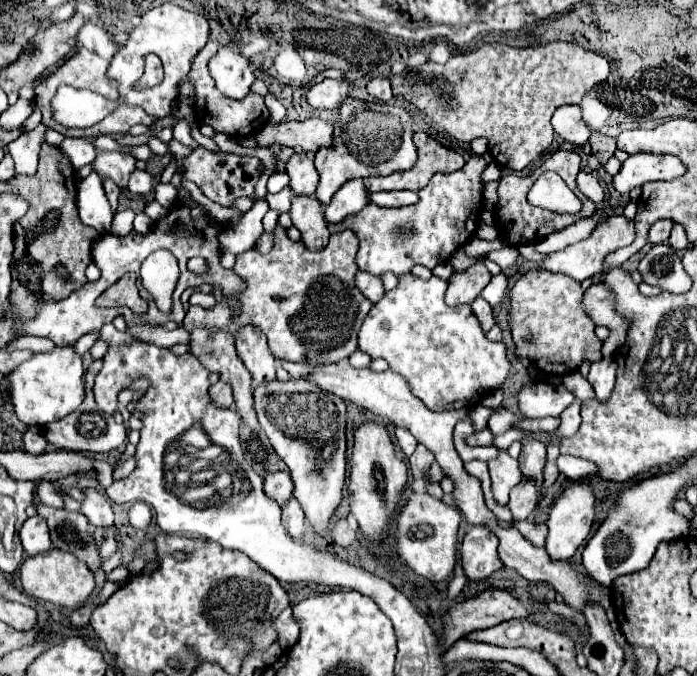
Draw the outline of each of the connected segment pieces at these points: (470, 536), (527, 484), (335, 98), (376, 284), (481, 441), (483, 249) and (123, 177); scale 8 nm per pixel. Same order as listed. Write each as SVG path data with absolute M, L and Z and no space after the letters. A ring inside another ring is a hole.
M471 525L463 537L461 545L463 571L469 579L491 577L501 569L501 559L497 557L497 535L489 525Z
M523 479L517 487L511 489L511 499L509 499L509 509L513 513L513 519L527 519L539 503L539 493L535 487L535 481Z
M325 78L309 89L307 101L315 109L333 110L349 96L349 90L350 85L346 80Z
M357 271L357 277L355 277L355 285L359 287L359 291L371 301L371 303L377 303L383 295L385 295L385 289L383 289L383 283L379 277L371 275L371 273L365 273L365 271Z
M485 427L483 431L475 433L475 435L469 435L469 437L465 439L465 443L471 445L471 447L475 447L475 445L491 445L491 441L493 441L493 433L491 433L487 427Z
M473 237L469 243L463 245L463 249L467 251L467 255L473 255L473 257L479 257L479 255L487 255L489 251L499 251L505 247L505 239L503 237L497 237L493 241L483 241L479 237Z
M99 149L93 161L93 169L107 179L113 179L119 187L127 187L127 179L131 171L135 171L137 159L131 153L123 151L105 151Z

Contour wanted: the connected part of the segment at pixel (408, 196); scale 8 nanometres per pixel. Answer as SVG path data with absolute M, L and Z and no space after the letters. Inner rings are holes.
M379 191L371 193L371 201L379 207L407 207L417 203L417 193L415 191Z

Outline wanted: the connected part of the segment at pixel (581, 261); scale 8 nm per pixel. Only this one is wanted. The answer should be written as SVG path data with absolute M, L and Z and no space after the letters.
M613 215L605 221L601 221L593 233L583 239L583 241L577 241L573 245L567 245L565 249L557 251L557 253L549 253L545 255L545 259L539 263L541 269L545 271L553 271L553 273L563 273L567 277L573 277L575 281L582 282L587 278L592 277L593 274L601 273L603 270L603 261L609 253L617 251L619 247L625 247L625 245L631 245L631 241L635 239L635 225L631 219L623 217L623 215Z

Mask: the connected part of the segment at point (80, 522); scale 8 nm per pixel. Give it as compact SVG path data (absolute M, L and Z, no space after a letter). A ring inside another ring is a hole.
M37 505L37 513L51 529L53 547L73 553L77 559L85 561L91 571L101 567L99 549L93 541L93 525L89 525L89 519L85 519L83 513L71 513L47 505Z

